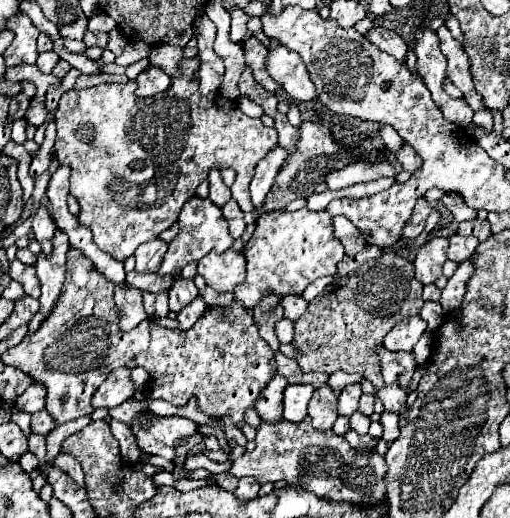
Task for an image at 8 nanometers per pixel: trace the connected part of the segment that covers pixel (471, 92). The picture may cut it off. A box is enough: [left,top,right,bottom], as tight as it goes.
[437,24,483,110]

